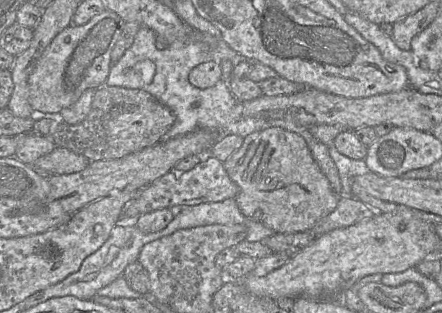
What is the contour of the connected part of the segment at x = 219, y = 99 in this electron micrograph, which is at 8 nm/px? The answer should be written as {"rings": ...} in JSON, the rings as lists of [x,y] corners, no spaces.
{"rings":[[[141,27],[133,44],[125,51],[118,62],[111,65],[105,85],[127,89],[140,89],[154,96],[167,106],[176,120],[171,129],[162,137],[167,141],[196,129],[207,129],[218,134],[218,140],[227,135],[246,137],[267,127],[265,117],[244,117],[242,102],[230,91],[228,82],[220,80],[207,89],[199,89],[188,81],[190,71],[196,66],[211,61],[209,46],[191,42],[182,47],[169,46],[163,50],[156,47],[155,32],[148,27]]]}

